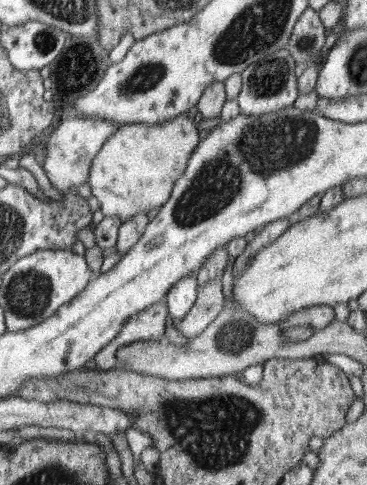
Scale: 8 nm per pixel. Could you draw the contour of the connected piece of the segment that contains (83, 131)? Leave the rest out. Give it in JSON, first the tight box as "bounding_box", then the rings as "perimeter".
{"bounding_box":[44,114,118,192],"perimeter":[[[75,114],[62,123],[48,136],[45,146],[44,172],[52,186],[60,192],[64,190],[78,190],[89,180],[89,172],[93,158],[98,154],[102,145],[118,130],[113,120],[96,119]]]}

